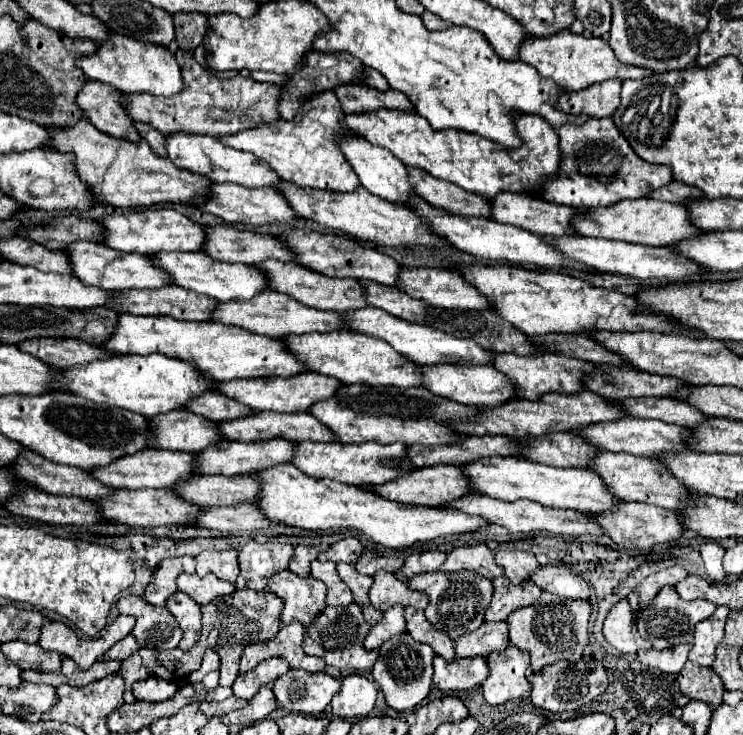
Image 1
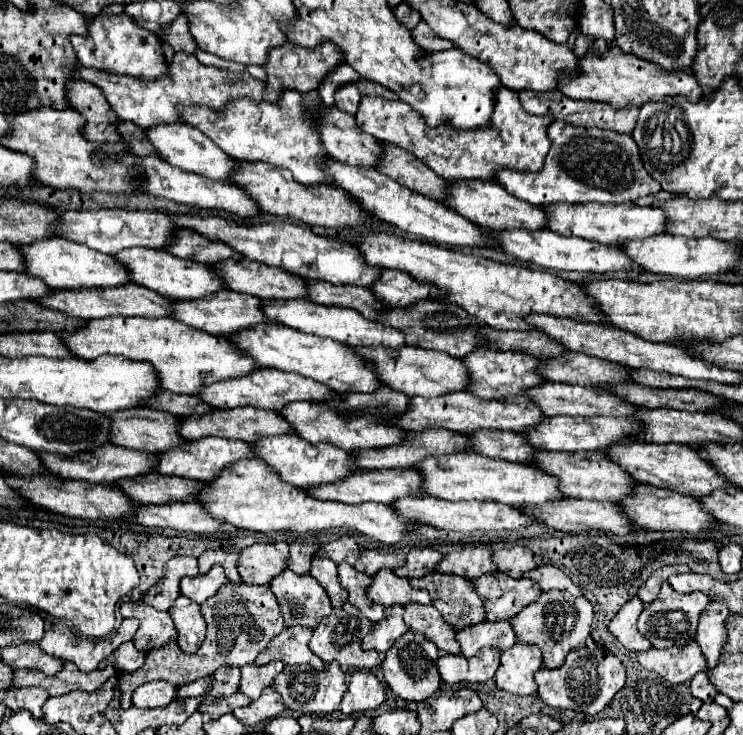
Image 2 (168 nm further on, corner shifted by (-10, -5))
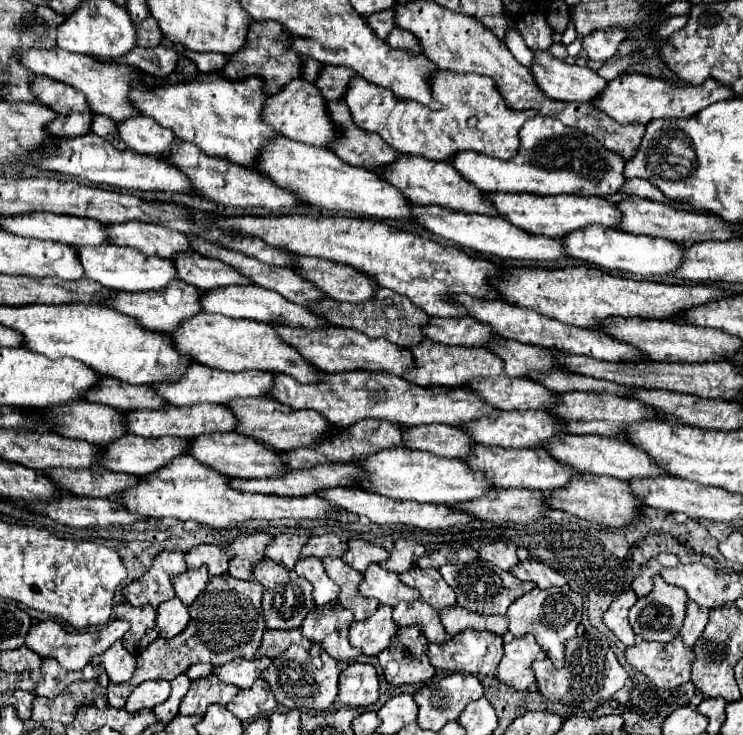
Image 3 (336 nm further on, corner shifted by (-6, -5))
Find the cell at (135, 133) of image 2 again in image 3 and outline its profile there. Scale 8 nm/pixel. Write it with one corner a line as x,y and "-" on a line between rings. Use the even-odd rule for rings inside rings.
94,115
94,119
92,119
92,133
96,133
98,137
104,137
106,141
110,141
116,149
124,149
126,147
122,143
122,139
118,137
114,121
110,117
106,117
106,115

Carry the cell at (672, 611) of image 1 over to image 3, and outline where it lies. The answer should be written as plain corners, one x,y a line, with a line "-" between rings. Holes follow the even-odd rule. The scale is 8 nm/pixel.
660,575
652,581
654,589
632,605
630,625
640,639
666,643
680,633
688,597
684,589
664,583

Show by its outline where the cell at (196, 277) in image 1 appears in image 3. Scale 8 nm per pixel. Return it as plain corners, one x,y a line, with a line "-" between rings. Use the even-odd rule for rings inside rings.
98,245
98,247
80,247
80,263
84,265
84,277
100,283
108,289
122,289
122,291
150,291
162,289
170,281
176,279
176,269
172,261
162,257
148,257
132,247
118,247
118,245

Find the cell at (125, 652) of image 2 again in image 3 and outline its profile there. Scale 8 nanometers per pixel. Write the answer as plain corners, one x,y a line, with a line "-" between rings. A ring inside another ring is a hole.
116,641
104,655
100,655
100,661
106,667
106,673
112,683
128,681
136,669
136,659
124,649
122,641

